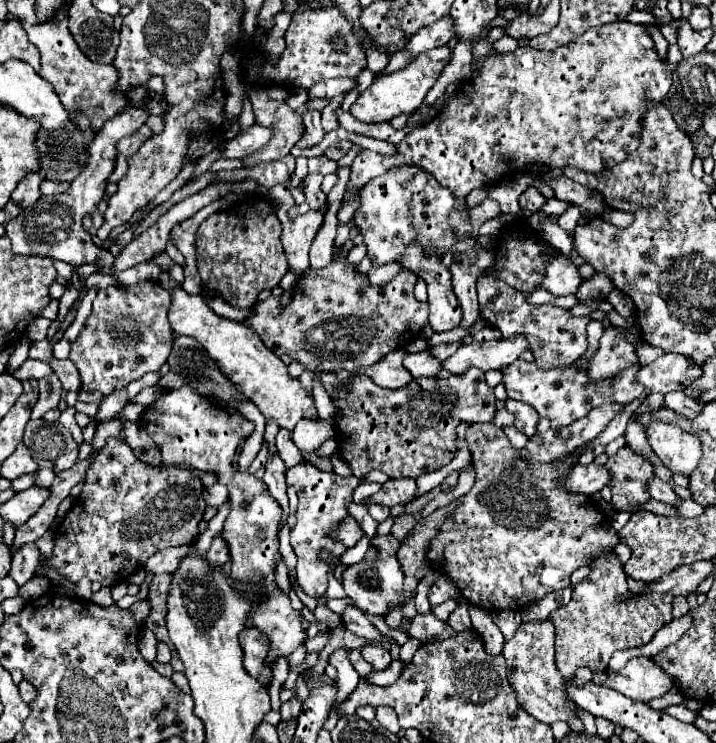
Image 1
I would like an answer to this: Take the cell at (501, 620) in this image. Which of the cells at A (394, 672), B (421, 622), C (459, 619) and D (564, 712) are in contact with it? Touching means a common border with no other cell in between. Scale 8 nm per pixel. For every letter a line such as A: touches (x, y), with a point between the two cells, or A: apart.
A: apart
B: apart
C: apart
D: touches (514, 634)

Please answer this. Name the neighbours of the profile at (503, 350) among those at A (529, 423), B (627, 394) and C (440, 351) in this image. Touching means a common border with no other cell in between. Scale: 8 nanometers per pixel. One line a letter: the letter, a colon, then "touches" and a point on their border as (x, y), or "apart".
A: apart
B: touches (510, 364)
C: touches (452, 354)

